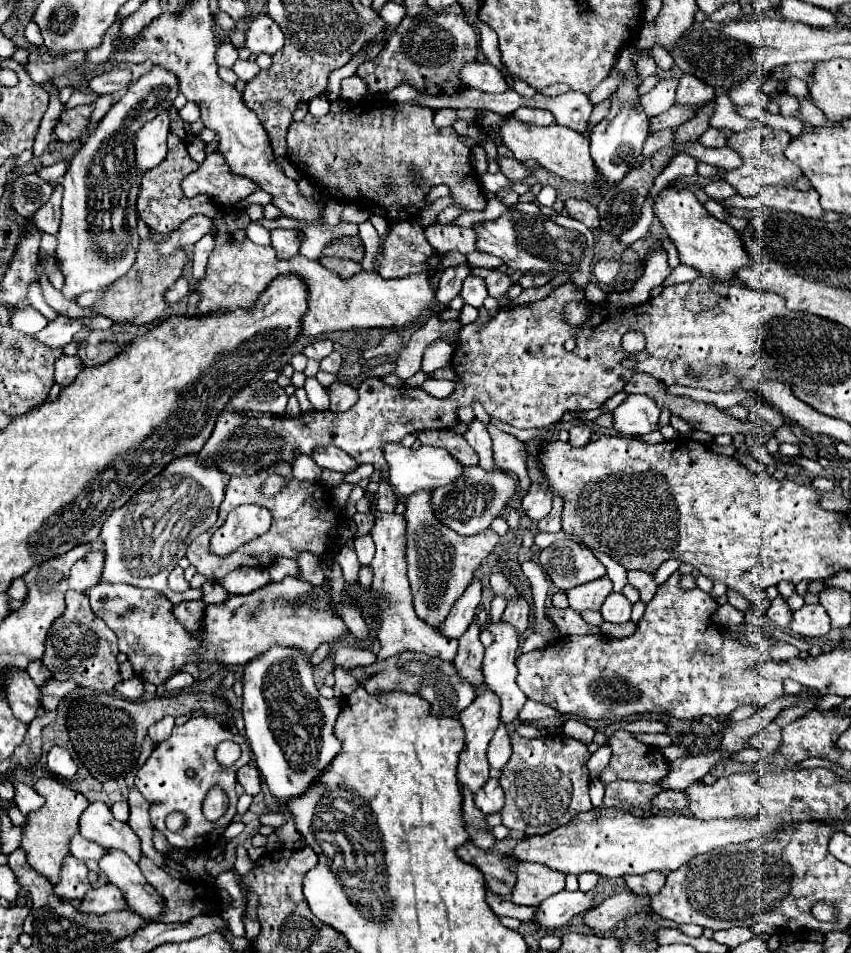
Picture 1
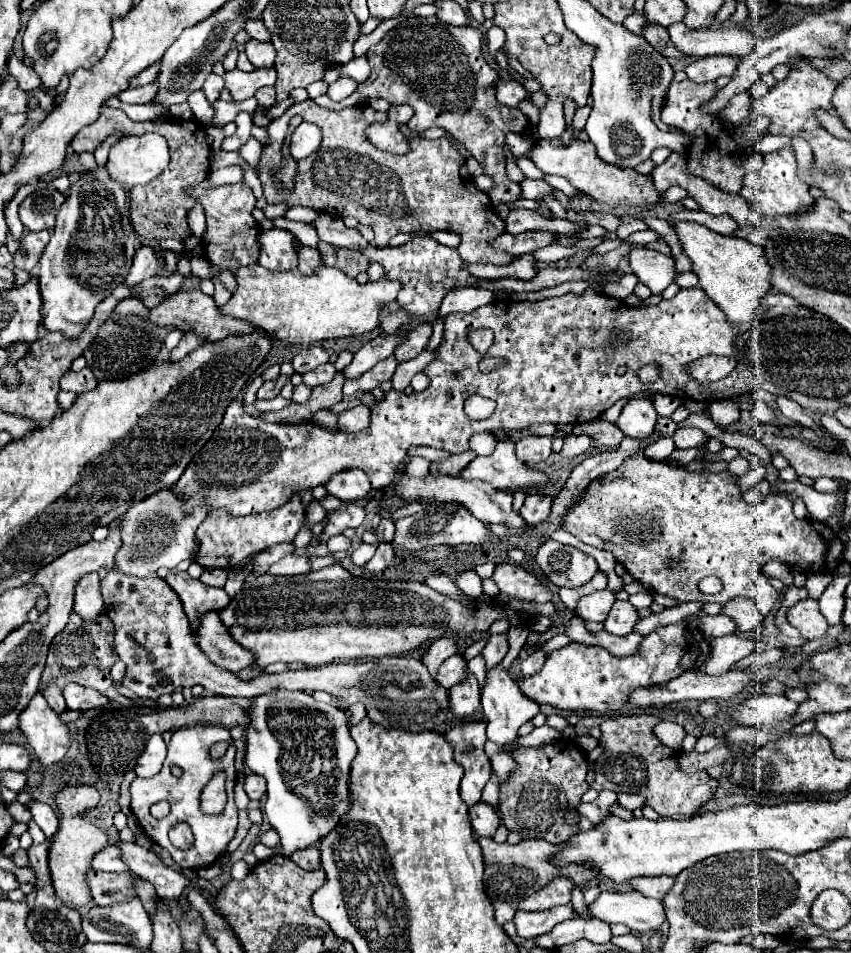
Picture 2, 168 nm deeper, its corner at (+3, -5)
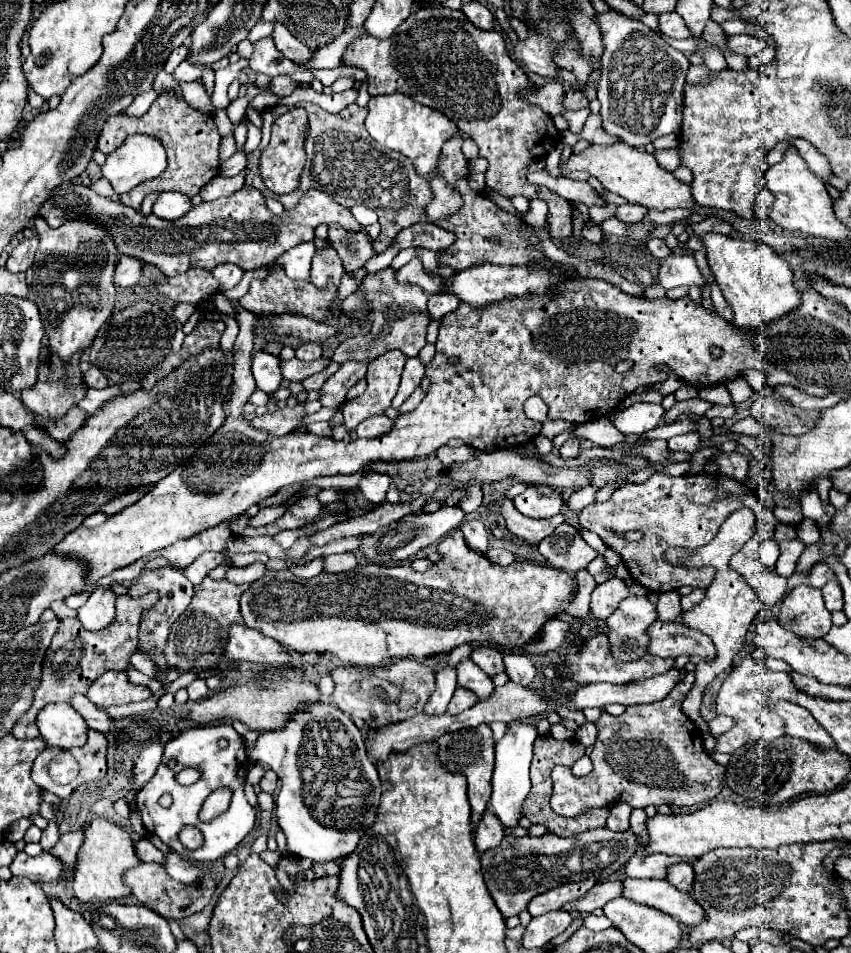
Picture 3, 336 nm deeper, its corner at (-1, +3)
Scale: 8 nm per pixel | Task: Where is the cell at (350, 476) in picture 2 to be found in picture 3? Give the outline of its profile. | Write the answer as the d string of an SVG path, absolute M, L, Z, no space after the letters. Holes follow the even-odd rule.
M366 471L364 473L364 479L360 479L358 489L362 491L362 495L364 495L364 499L368 503L378 505L378 503L386 503L388 485L390 485L390 477L388 475L380 475L380 473Z

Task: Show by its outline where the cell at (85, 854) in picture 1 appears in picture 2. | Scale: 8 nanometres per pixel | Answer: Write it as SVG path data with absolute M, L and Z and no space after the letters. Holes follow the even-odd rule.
M106 845L106 849L102 853L98 853L96 857L92 857L92 867L96 871L110 871L110 873L126 873L128 867L120 861L120 851L116 847Z

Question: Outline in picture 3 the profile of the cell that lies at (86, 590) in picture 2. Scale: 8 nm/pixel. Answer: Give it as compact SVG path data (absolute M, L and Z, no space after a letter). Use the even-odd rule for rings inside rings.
M98 587L86 605L78 609L78 621L84 625L88 631L100 631L112 625L116 619L116 607L114 607L116 595L110 587Z

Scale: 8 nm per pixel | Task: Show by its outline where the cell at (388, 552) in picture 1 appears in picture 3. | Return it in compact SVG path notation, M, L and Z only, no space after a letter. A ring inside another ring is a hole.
M464 659L458 663L456 667L458 671L458 685L464 689L470 689L472 693L476 693L478 699L488 699L494 691L494 683L488 675L484 675L480 671L480 667L474 665L474 661Z

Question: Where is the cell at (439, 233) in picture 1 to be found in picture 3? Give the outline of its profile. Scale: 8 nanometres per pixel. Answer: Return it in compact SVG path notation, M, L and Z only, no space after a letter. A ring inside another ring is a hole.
M426 7L418 9L418 13L412 13L390 39L376 39L370 35L356 37L344 51L342 63L354 65L358 69L364 69L368 75L368 93L374 95L388 95L388 93L404 93L412 95L414 101L428 105L432 109L442 111L446 117L450 117L460 131L468 133L480 147L480 157L488 159L488 171L486 171L486 187L498 191L499 194L512 198L518 195L524 197L546 197L546 203L550 207L548 223L550 223L550 237L554 239L568 239L572 235L572 203L550 191L542 185L528 183L528 165L532 161L538 161L558 143L558 129L554 127L552 117L548 117L538 105L528 103L520 97L522 91L534 89L534 83L528 79L528 75L516 65L516 61L510 59L506 51L504 37L498 31L482 31L474 27L462 11L452 11L446 7ZM402 49L412 49L412 57L402 55Z

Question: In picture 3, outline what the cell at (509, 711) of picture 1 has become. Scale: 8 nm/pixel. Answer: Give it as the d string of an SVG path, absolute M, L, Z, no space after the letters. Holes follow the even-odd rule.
M512 721L506 735L496 743L496 769L492 777L490 807L504 827L516 827L522 819L522 803L524 803L524 797L530 793L528 769L530 769L530 761L534 755L536 737L538 737L536 727L524 721Z

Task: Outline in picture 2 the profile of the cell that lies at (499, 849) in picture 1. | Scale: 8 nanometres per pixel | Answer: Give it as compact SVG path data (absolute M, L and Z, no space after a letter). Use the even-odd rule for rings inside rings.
M484 837L484 865L486 865L484 889L486 889L486 895L496 909L496 921L500 925L504 925L506 921L512 921L512 917L518 909L518 903L524 897L536 893L540 887L544 887L554 877L564 875L564 877L572 879L578 887L590 883L596 877L596 871L590 867L552 865L548 861L548 857L552 853L558 853L560 849L562 849L560 845L550 845L546 841L540 841L540 839L528 839L528 841L520 841L516 845L510 845L510 843L496 843L494 839Z

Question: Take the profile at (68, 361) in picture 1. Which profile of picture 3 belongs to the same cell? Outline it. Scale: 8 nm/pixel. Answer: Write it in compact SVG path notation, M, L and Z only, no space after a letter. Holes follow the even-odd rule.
M92 367L88 373L86 373L86 383L88 383L88 387L92 387L92 389L104 389L104 387L108 387L110 383L108 383L108 379L100 373L100 369L96 369L96 367Z

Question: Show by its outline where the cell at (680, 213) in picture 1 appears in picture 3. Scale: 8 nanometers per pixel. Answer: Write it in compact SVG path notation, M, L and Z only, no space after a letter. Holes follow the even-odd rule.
M704 235L706 257L710 271L724 293L724 299L734 311L736 327L768 327L772 321L786 317L800 305L800 291L794 287L794 275L784 259L780 259L772 247L758 241L744 241L726 235Z

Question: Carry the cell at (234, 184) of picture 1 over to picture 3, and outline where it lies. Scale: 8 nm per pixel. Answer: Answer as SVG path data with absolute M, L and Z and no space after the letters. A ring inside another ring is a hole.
M64 183L56 187L56 191L52 191L50 201L46 201L38 213L48 221L50 227L60 227L64 221L72 219L96 221L116 241L116 247L122 255L148 261L156 265L166 277L180 275L192 267L212 271L222 263L234 263L244 271L268 265L290 247L312 241L314 229L322 223L338 223L348 231L362 229L350 209L338 205L336 201L332 201L332 197L328 197L328 193L318 189L304 193L294 209L284 210L278 217L272 217L266 207L266 197L258 189L242 187L230 197L208 203L204 201L198 207L192 207L184 217L166 221L154 217L154 213L144 215L142 211L126 207L120 201L100 197L90 187Z

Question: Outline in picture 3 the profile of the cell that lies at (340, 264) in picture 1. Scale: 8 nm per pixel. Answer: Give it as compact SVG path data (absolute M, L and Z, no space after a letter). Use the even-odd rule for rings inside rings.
M328 225L328 241L340 255L344 270L347 273L364 267L366 259L370 259L374 253L372 241L364 231L346 231L340 225Z

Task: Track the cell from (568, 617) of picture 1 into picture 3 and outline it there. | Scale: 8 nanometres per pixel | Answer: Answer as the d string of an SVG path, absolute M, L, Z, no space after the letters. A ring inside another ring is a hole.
M656 621L650 629L650 645L648 651L650 655L658 657L680 657L680 655L690 655L690 657L700 657L700 659L716 659L716 647L712 641L696 631L688 629L682 623L662 623Z

